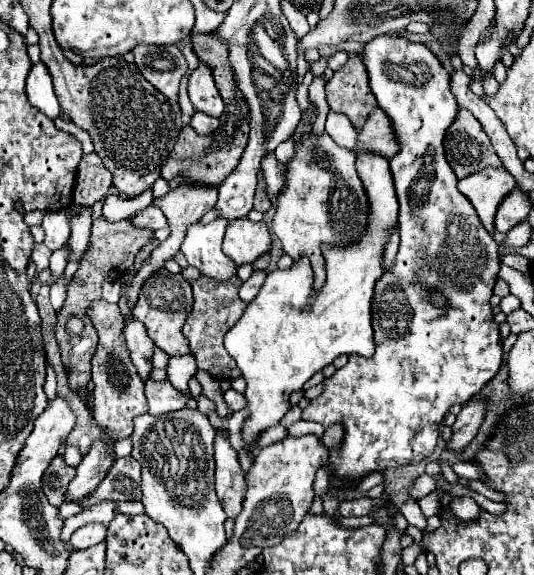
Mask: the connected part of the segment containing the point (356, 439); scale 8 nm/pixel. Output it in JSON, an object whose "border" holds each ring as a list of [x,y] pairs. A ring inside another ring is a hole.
{"border":[[[388,33],[388,35],[374,37],[372,41],[368,41],[368,45],[364,45],[362,55],[364,55],[364,65],[366,65],[368,77],[370,77],[370,89],[372,89],[372,93],[376,95],[378,105],[380,105],[380,107],[388,113],[388,117],[392,119],[392,125],[394,125],[394,131],[396,131],[396,139],[398,139],[398,143],[400,143],[400,147],[402,147],[400,153],[394,155],[394,157],[390,159],[390,161],[392,161],[390,169],[392,169],[392,175],[394,175],[394,185],[396,185],[396,193],[398,193],[398,201],[400,201],[400,217],[398,217],[398,221],[400,221],[400,225],[398,225],[400,243],[394,269],[402,269],[404,273],[418,273],[418,269],[426,263],[426,257],[424,257],[426,253],[424,253],[424,249],[426,249],[426,233],[428,233],[428,241],[430,241],[430,245],[428,245],[428,277],[424,275],[424,281],[418,279],[418,277],[422,277],[422,275],[416,275],[414,279],[398,279],[394,273],[386,271],[386,275],[382,277],[382,281],[376,283],[374,301],[372,301],[372,327],[374,327],[376,353],[370,358],[365,358],[356,354],[349,355],[348,363],[346,363],[342,369],[338,369],[332,377],[328,377],[328,379],[322,381],[322,383],[324,383],[324,391],[322,391],[316,399],[312,399],[312,401],[308,403],[308,407],[302,409],[302,419],[304,419],[304,421],[322,423],[324,429],[328,429],[330,425],[336,425],[336,423],[342,423],[342,427],[344,427],[342,443],[340,443],[336,449],[330,451],[330,467],[332,467],[330,487],[332,487],[332,489],[344,489],[344,487],[356,483],[358,479],[362,479],[362,477],[366,477],[366,475],[370,475],[370,473],[374,473],[374,471],[386,471],[386,469],[390,469],[390,467],[400,467],[400,465],[408,465],[408,463],[420,463],[422,459],[426,459],[426,457],[434,451],[434,447],[436,447],[438,423],[442,421],[444,413],[446,413],[452,405],[456,405],[456,403],[458,403],[458,405],[464,405],[472,395],[476,395],[476,393],[496,375],[496,371],[500,369],[500,365],[502,365],[502,361],[504,361],[504,351],[502,351],[502,345],[500,345],[498,323],[492,319],[492,309],[490,309],[490,303],[488,303],[490,297],[492,297],[492,287],[494,287],[496,279],[498,279],[498,269],[500,269],[498,245],[496,245],[496,241],[490,237],[490,233],[480,225],[480,219],[476,217],[476,211],[474,211],[474,207],[470,205],[470,201],[456,189],[458,179],[456,179],[456,175],[452,173],[452,169],[450,169],[450,165],[448,165],[448,161],[446,161],[446,157],[444,157],[444,145],[442,145],[442,141],[444,141],[446,129],[452,125],[452,121],[454,121],[454,117],[456,117],[456,113],[458,113],[456,99],[452,97],[450,85],[448,85],[448,83],[450,83],[450,73],[442,67],[442,63],[438,61],[438,57],[436,57],[426,45],[422,45],[422,43],[412,43],[412,41],[408,41],[408,39],[406,39],[404,35],[400,35],[400,33]],[[426,285],[438,289],[440,293],[444,293],[444,295],[450,299],[450,307],[448,307],[448,309],[438,309],[438,307],[430,305],[430,303],[428,303],[428,297],[426,297],[426,291],[422,289],[422,287],[426,287]]]}

